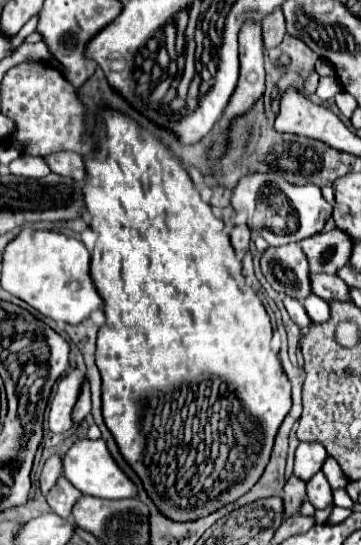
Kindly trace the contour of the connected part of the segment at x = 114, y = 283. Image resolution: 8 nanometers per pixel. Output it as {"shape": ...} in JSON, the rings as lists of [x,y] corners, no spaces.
{"shape":[[[101,110],[97,148],[87,162],[87,176],[89,178],[83,188],[85,208],[91,218],[91,228],[99,234],[91,256],[91,278],[105,304],[105,324],[97,332],[97,368],[101,372],[103,420],[113,434],[121,456],[141,478],[143,488],[157,510],[173,522],[193,522],[239,500],[251,490],[251,486],[255,486],[255,482],[259,482],[269,462],[275,434],[291,410],[291,382],[281,368],[279,356],[271,350],[269,314],[241,274],[241,262],[235,260],[229,234],[223,230],[223,220],[217,218],[211,206],[201,200],[181,162],[155,136],[139,128],[139,124],[125,114]]]}

